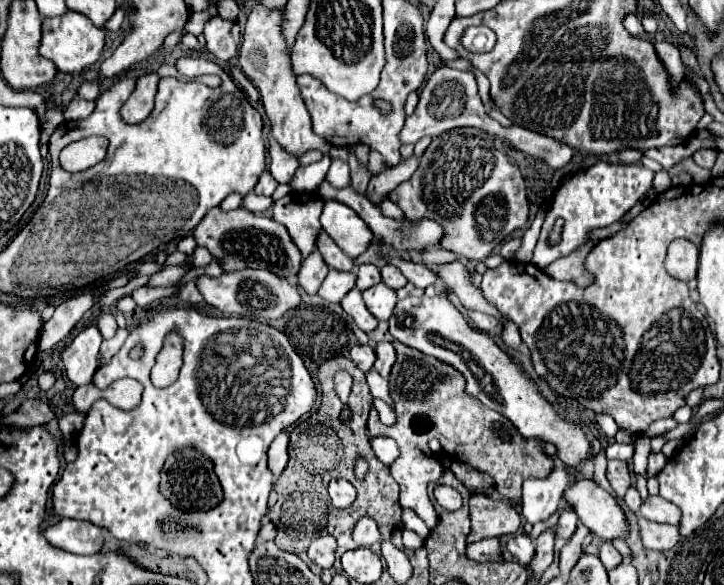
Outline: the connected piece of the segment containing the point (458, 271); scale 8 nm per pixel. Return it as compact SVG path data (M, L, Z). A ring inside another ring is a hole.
M455 261L449 265L443 265L439 269L441 279L453 289L453 293L459 297L459 301L463 303L465 309L473 309L473 311L483 311L489 315L495 315L501 319L501 315L479 295L479 289L473 283L473 275L467 269L467 265Z

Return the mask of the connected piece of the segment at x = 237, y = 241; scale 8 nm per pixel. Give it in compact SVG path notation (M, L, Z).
M221 207L211 209L207 217L193 229L193 237L197 245L205 245L215 259L223 261L225 271L239 271L239 269L269 269L279 277L295 277L301 267L301 253L295 249L291 237L287 237L287 229L275 223L271 217L255 215L243 207L233 211L223 211Z

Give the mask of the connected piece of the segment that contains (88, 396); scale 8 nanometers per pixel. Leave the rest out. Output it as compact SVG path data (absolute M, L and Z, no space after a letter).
M83 385L83 387L77 387L75 393L73 393L73 405L79 413L87 413L89 407L95 403L95 399L101 397L101 391L95 387L95 385Z

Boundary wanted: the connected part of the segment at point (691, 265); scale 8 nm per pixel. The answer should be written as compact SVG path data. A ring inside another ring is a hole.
M675 239L667 249L665 269L671 277L677 277L685 283L693 281L697 275L697 255L699 249L687 239Z

